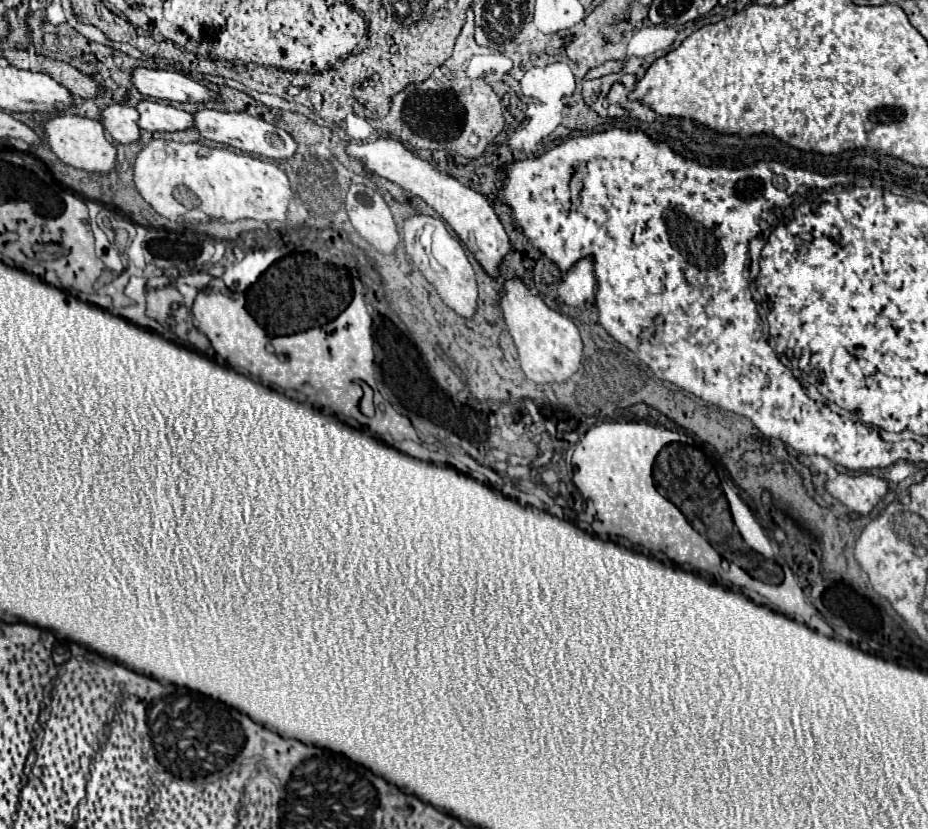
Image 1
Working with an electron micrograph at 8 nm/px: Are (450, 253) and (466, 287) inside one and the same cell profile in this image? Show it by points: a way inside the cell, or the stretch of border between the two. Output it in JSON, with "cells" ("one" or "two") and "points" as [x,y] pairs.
{"cells":"one","points":[[452,270]]}

